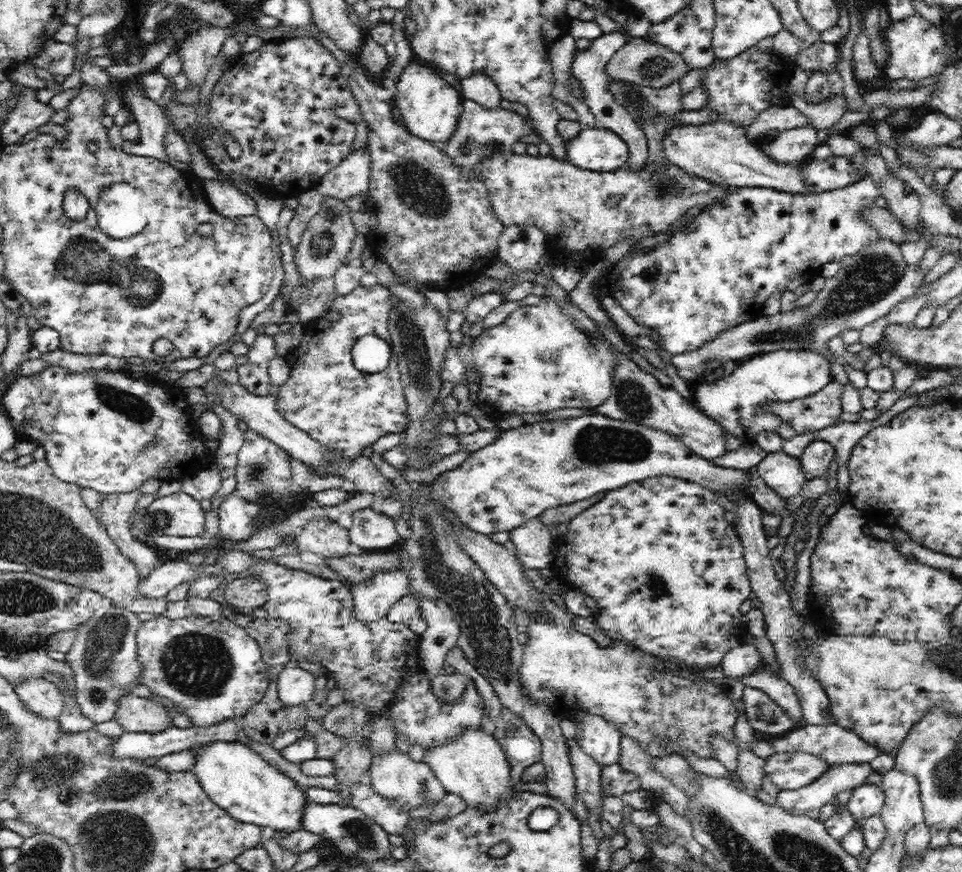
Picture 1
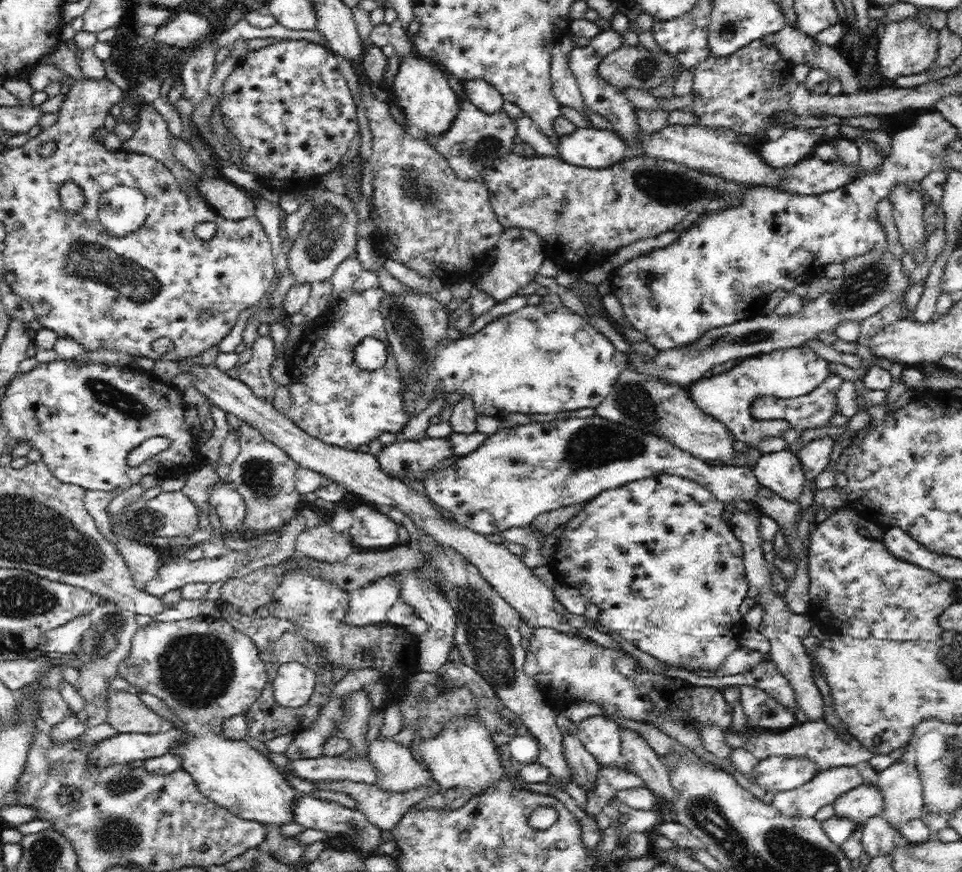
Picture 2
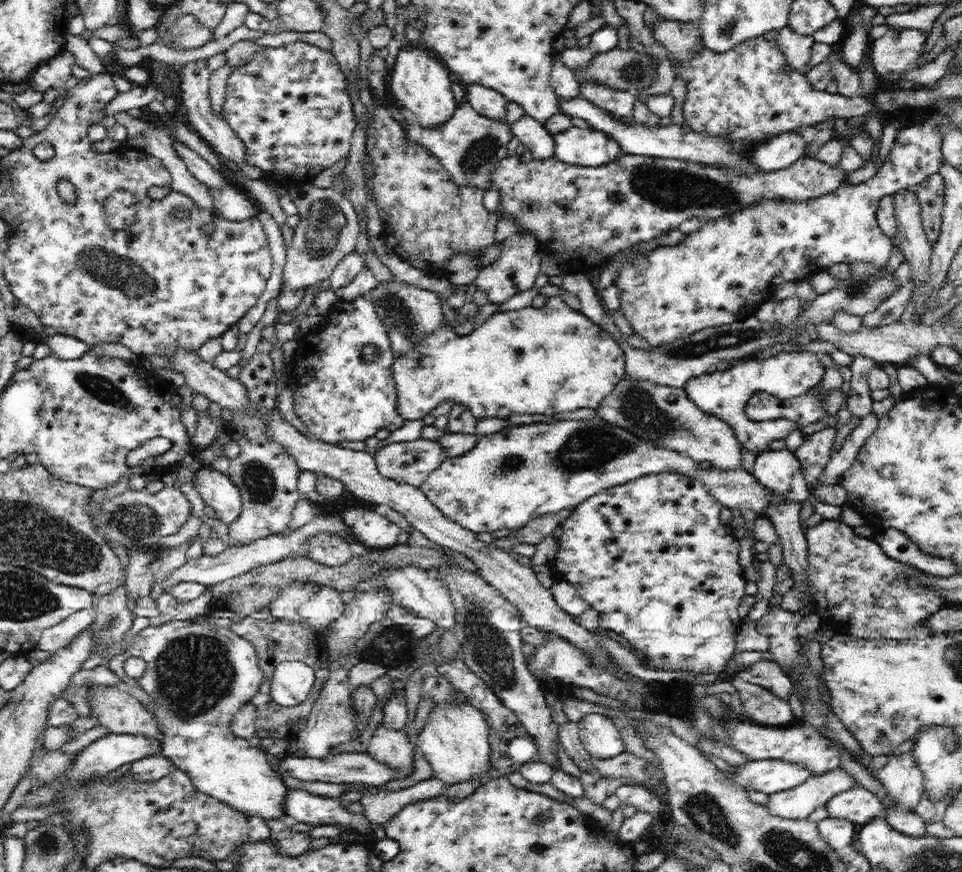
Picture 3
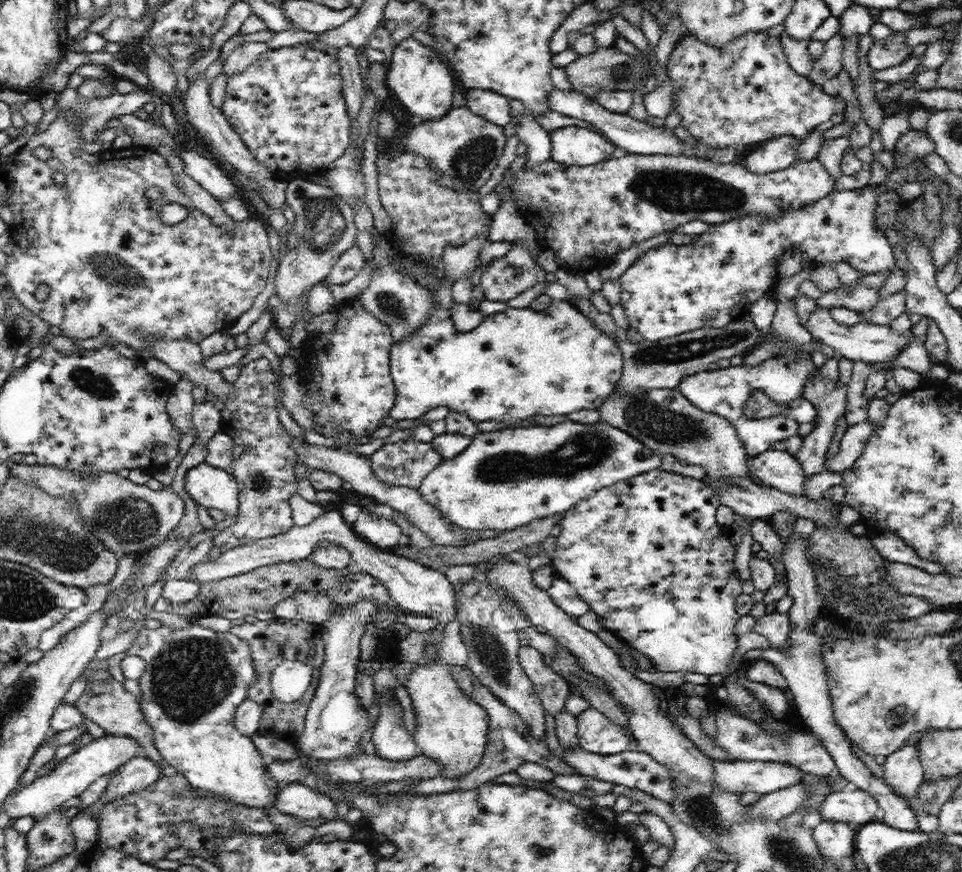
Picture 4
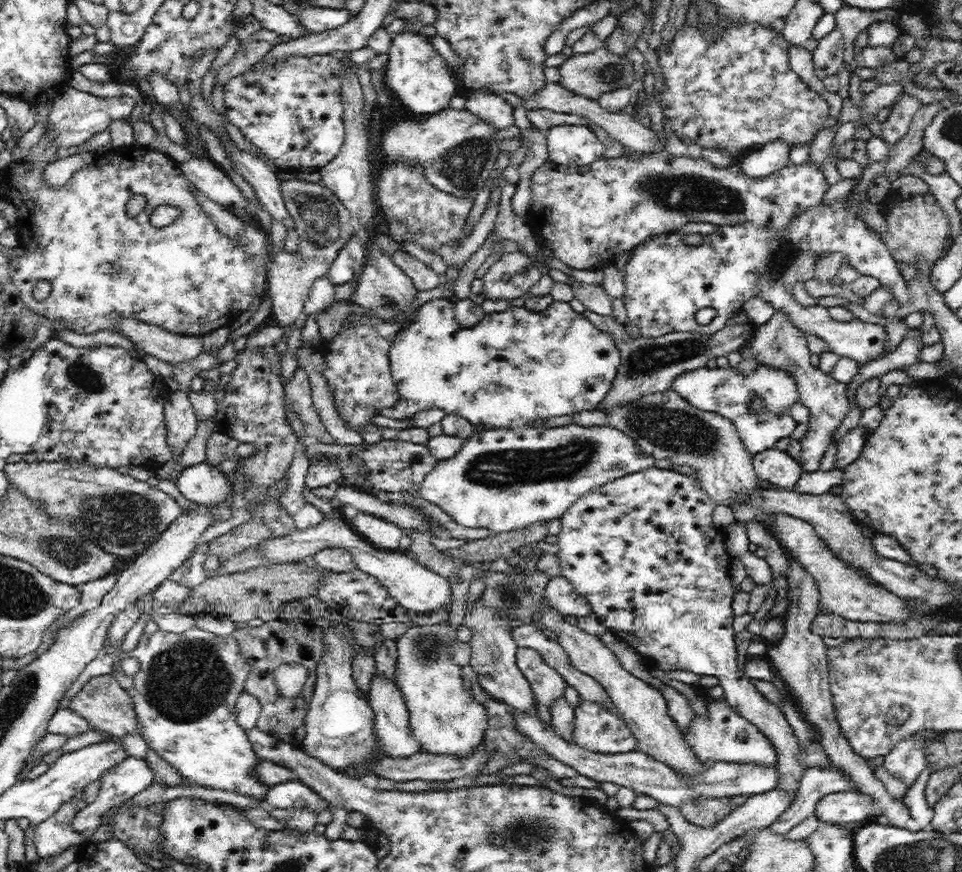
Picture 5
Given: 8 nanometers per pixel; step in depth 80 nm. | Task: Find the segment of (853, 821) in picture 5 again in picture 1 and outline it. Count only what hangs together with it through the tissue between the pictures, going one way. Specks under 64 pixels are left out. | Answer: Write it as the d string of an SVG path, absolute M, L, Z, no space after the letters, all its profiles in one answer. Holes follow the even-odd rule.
M869 782L855 787L847 806L855 818L861 821L866 816L881 814L885 803L883 785L872 785Z

